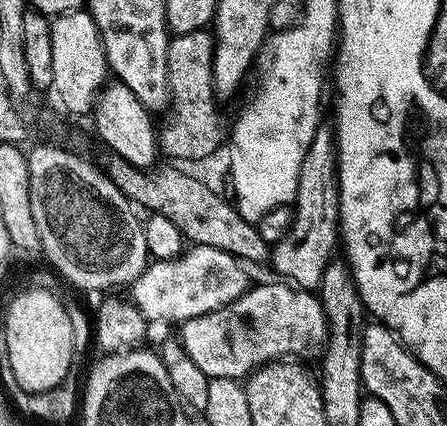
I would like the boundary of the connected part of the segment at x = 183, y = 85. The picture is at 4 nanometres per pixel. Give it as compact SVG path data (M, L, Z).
M197 29L191 33L180 33L170 38L170 46L168 47L168 83L170 84L170 104L168 106L168 114L170 118L166 122L161 122L160 132L158 133L158 144L163 154L167 153L170 157L179 157L182 161L202 161L205 157L210 157L222 145L222 140L227 140L228 125L222 122L222 117L218 114L218 109L214 106L216 102L216 94L214 92L214 84L212 83L212 59L214 58L214 39L206 29Z

